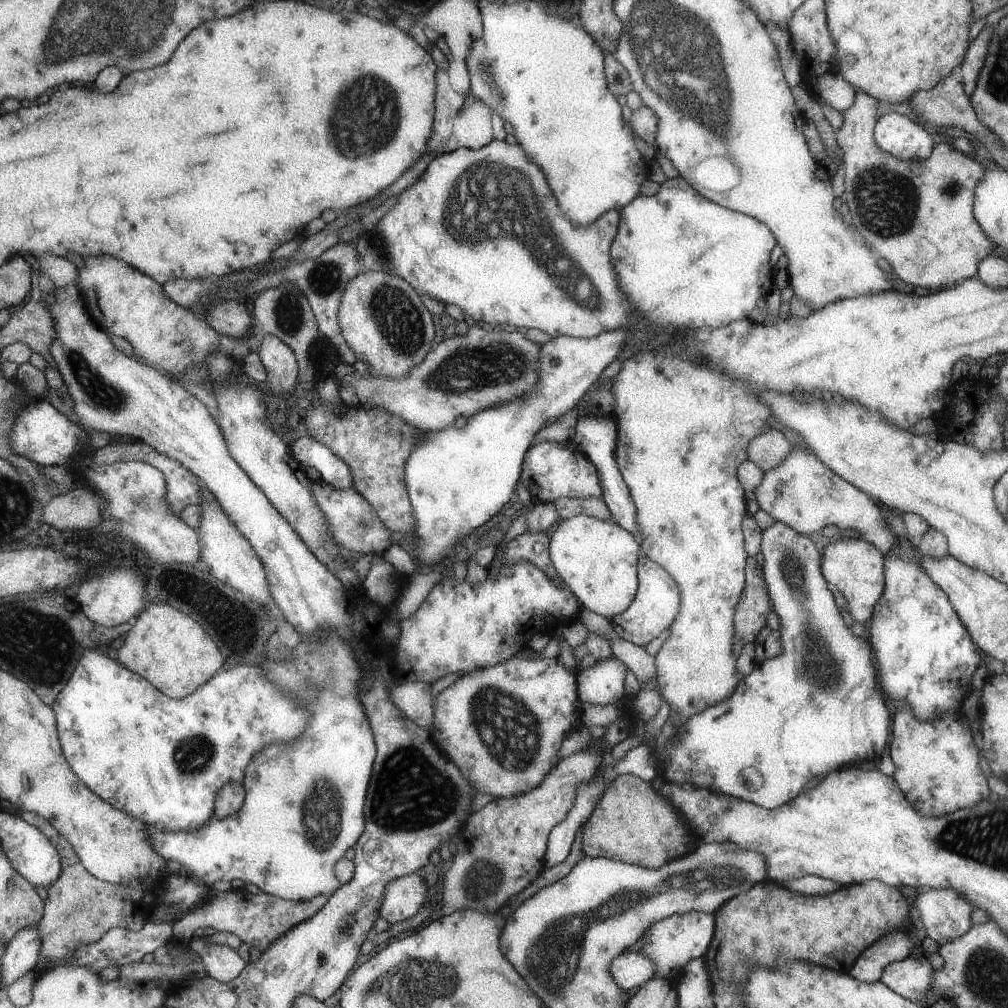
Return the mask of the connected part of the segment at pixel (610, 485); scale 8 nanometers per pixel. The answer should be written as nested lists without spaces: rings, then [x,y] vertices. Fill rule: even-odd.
[[[585,413],[577,417],[572,445],[577,451],[583,452],[588,462],[591,462],[592,466],[596,468],[596,474],[599,476],[600,496],[611,512],[611,518],[609,520],[615,522],[629,533],[638,534],[638,529],[634,522],[634,503],[631,501],[625,482],[622,480],[614,460],[616,439],[616,424],[613,419],[596,415],[595,413]]]

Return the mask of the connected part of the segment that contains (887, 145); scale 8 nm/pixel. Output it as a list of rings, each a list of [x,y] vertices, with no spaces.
[[[897,113],[878,118],[872,136],[881,151],[901,161],[924,160],[934,148],[930,132]]]

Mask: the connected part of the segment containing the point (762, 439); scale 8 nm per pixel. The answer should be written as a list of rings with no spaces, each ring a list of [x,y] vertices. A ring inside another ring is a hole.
[[[767,429],[748,443],[746,460],[755,464],[762,472],[777,467],[790,453],[792,443],[786,435],[774,429]]]

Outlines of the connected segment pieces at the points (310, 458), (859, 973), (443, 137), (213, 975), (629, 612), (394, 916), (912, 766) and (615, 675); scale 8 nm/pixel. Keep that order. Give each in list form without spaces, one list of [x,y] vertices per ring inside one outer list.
[[[311,437],[295,440],[292,456],[304,468],[311,467],[321,474],[321,481],[337,489],[351,489],[352,470],[339,455],[335,455],[326,445]]]
[[[899,887],[904,894],[904,898],[910,905],[910,921],[914,928],[909,932],[898,931],[897,933],[889,932],[875,944],[870,945],[860,957],[856,959],[852,969],[849,970],[848,976],[856,979],[858,982],[873,983],[879,981],[882,971],[886,965],[894,961],[904,960],[913,952],[915,946],[921,944],[921,940],[926,936],[923,926],[918,922],[916,913],[912,908],[914,896],[905,896],[909,890],[921,892],[917,889],[908,887]]]
[[[437,69],[435,75],[435,125],[424,154],[442,148],[451,136],[454,119],[463,105],[463,96],[457,94],[447,78],[445,69]]]
[[[197,934],[190,935],[187,946],[200,956],[207,977],[220,984],[231,983],[244,970],[245,963],[231,948],[204,944]]]
[[[643,556],[636,565],[636,578],[640,579],[640,586],[637,586],[632,605],[623,613],[611,618],[609,622],[622,640],[644,648],[675,621],[680,611],[680,590],[675,580],[663,567]]]
[[[410,873],[384,887],[380,917],[389,925],[414,916],[425,901],[427,886],[417,874]]]
[[[899,710],[893,718],[892,737],[889,738],[889,755],[895,765],[892,778],[904,792],[908,802],[922,815],[938,817],[976,805],[990,794],[986,769],[980,752],[975,747],[969,726],[962,725],[960,714],[944,715],[933,723],[920,722],[909,710]]]
[[[611,656],[587,669],[577,669],[577,684],[580,703],[605,706],[625,698],[622,680],[625,666]]]

